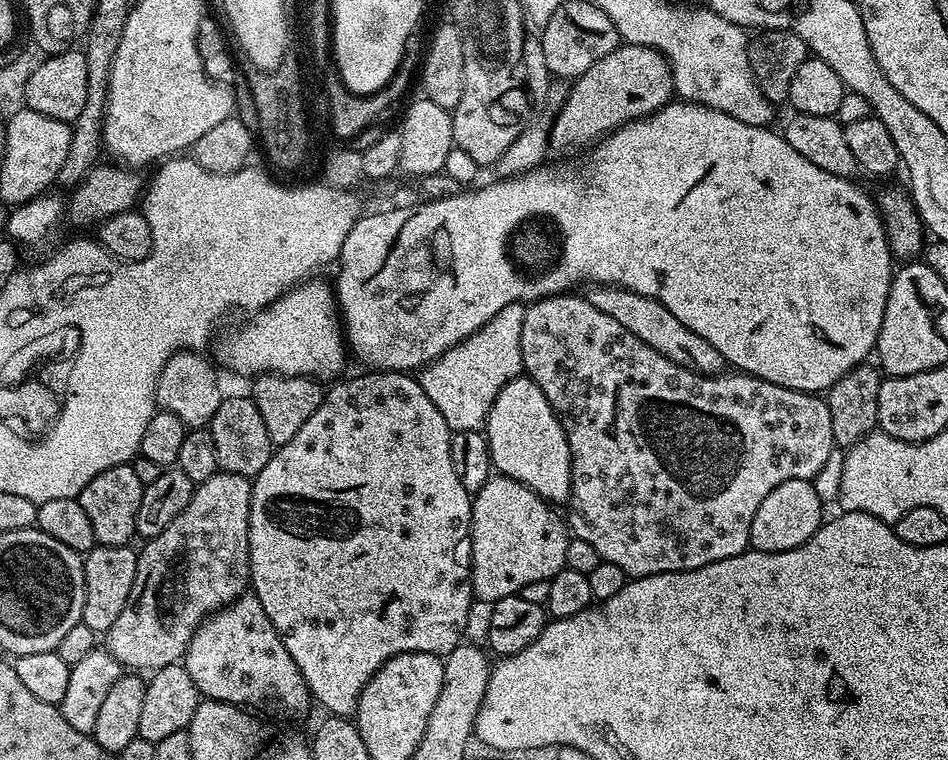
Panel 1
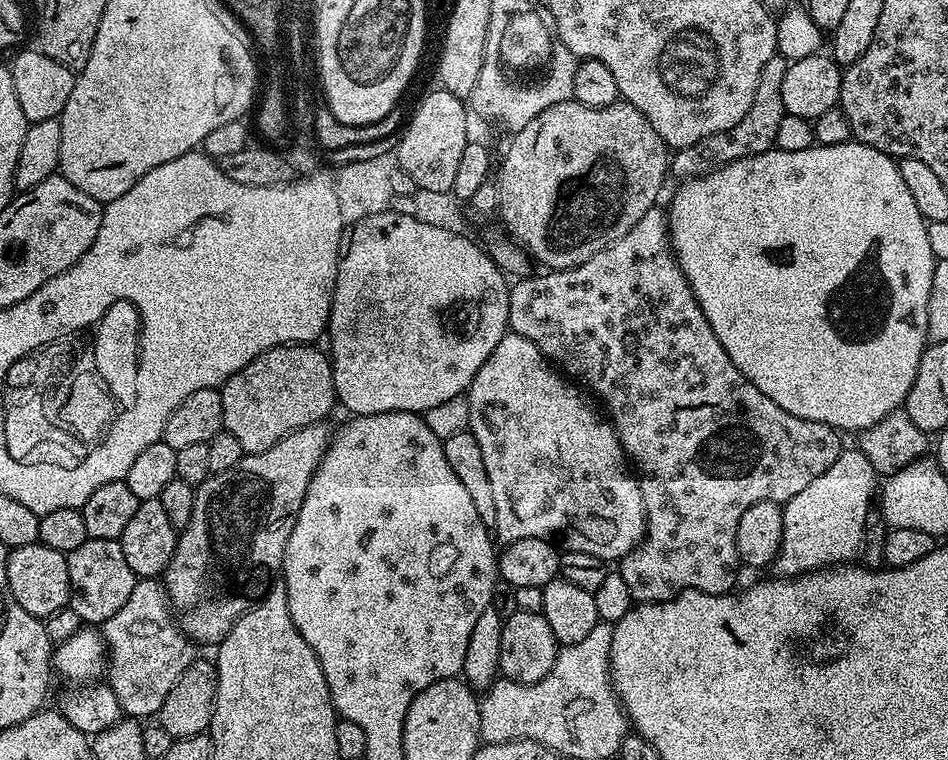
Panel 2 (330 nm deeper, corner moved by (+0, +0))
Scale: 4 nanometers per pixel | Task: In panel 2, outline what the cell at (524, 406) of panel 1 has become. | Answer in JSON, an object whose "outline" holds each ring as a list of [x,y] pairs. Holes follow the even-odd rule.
{"outline":[[[506,334],[498,346],[494,346],[494,354],[482,362],[482,370],[468,387],[467,397],[470,406],[470,431],[474,438],[478,438],[478,447],[482,450],[482,459],[486,462],[486,474],[490,478],[490,486],[494,493],[494,510],[496,522],[494,536],[497,541],[504,540],[505,545],[514,543],[522,538],[542,538],[555,542],[561,549],[582,554],[594,554],[594,558],[602,558],[605,562],[619,562],[635,544],[640,543],[644,536],[646,514],[642,506],[642,492],[640,481],[630,467],[630,461],[624,454],[624,447],[616,437],[611,423],[603,415],[596,416],[596,412],[580,397],[581,389],[575,383],[569,382],[545,356],[540,353],[538,346],[526,338],[515,334]]]}

